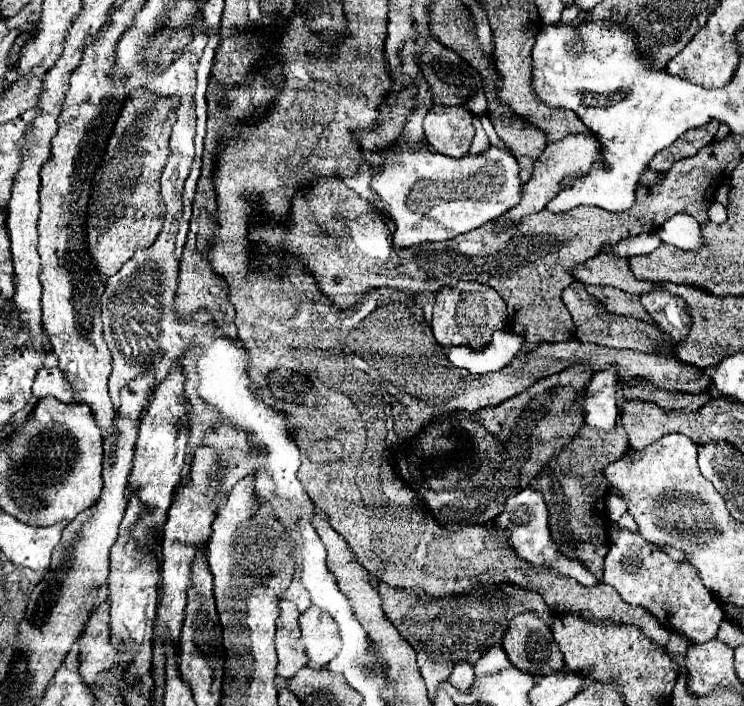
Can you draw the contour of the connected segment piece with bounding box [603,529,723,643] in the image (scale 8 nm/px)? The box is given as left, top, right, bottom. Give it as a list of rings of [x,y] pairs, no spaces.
[[[615,529],[611,535],[609,553],[605,557],[603,583],[613,585],[629,605],[647,607],[665,629],[681,631],[693,643],[715,639],[723,621],[721,607],[715,603],[707,587],[703,587],[695,567],[691,567],[691,563],[675,563],[665,551],[651,547],[651,543],[633,531]]]

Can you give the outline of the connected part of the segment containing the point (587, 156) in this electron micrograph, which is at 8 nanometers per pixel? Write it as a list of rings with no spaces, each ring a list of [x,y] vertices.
[[[577,133],[577,135],[567,135],[555,143],[549,143],[543,151],[543,155],[535,161],[535,171],[533,171],[533,179],[529,183],[523,185],[523,199],[517,207],[513,207],[511,211],[507,211],[505,215],[499,217],[499,227],[505,227],[509,223],[517,223],[521,217],[529,215],[529,213],[537,213],[541,209],[545,209],[545,205],[563,189],[567,189],[575,179],[581,179],[581,175],[587,175],[587,171],[591,171],[591,167],[599,161],[601,155],[601,143],[599,137],[593,133]]]

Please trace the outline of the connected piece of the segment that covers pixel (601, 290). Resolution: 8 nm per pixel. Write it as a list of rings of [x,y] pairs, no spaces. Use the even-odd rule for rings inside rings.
[[[589,285],[589,291],[593,291],[593,295],[605,305],[607,311],[651,323],[651,315],[643,311],[639,295],[627,295],[627,291],[619,291],[617,287],[601,287],[601,285],[593,285],[593,287]]]

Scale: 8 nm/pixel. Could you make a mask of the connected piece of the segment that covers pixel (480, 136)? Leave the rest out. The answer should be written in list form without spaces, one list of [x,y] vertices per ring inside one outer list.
[[[475,123],[475,141],[471,143],[469,153],[483,153],[483,151],[487,151],[487,147],[491,147],[491,145],[489,145],[485,131],[483,131],[481,123]]]

